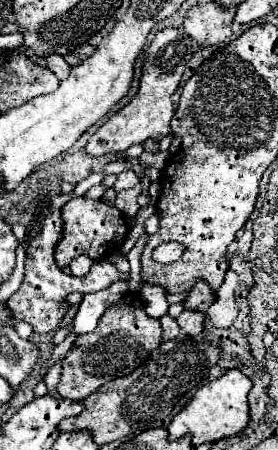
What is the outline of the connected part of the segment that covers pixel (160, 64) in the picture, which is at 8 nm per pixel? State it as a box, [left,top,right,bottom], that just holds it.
[85,28,193,156]

